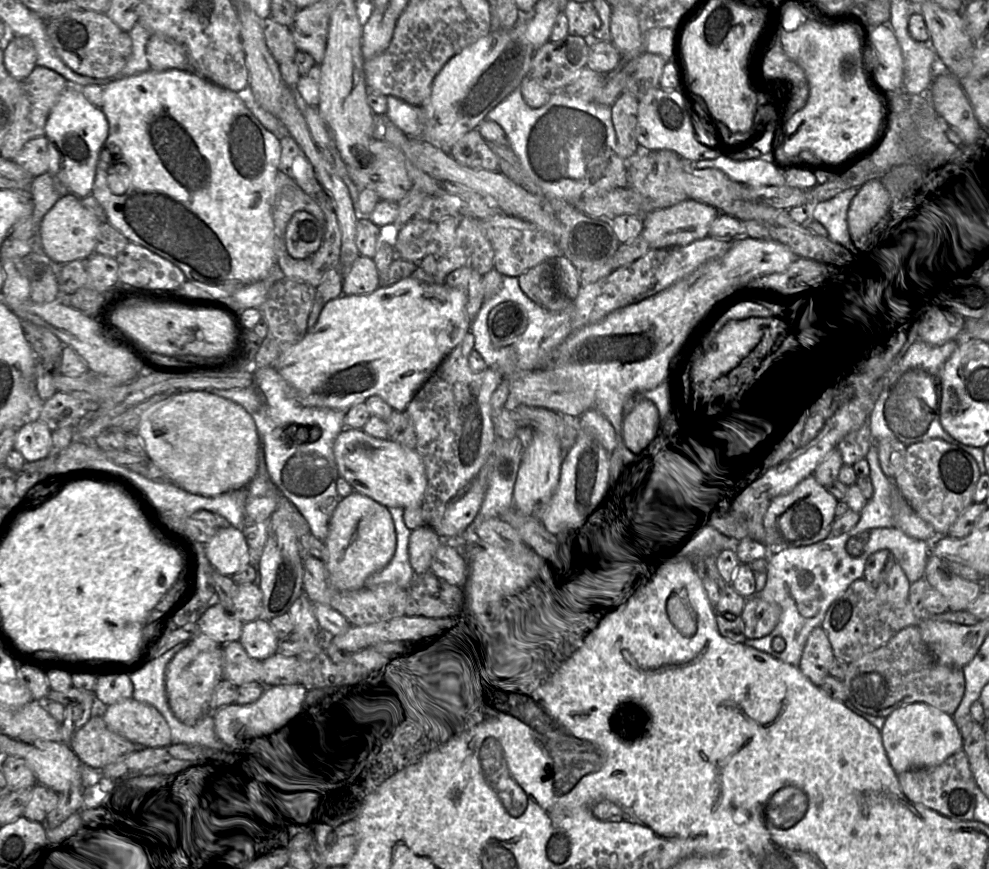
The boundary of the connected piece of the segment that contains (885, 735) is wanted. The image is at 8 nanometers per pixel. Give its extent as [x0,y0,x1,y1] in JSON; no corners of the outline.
[881,702,964,775]

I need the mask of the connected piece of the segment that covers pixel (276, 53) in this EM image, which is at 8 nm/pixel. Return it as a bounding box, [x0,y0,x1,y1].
[263,18,298,62]

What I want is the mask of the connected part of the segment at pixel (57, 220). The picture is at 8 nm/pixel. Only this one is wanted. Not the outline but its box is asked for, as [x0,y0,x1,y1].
[38,194,101,265]

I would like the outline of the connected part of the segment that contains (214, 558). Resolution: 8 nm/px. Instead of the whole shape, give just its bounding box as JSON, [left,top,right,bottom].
[204,528,250,577]

